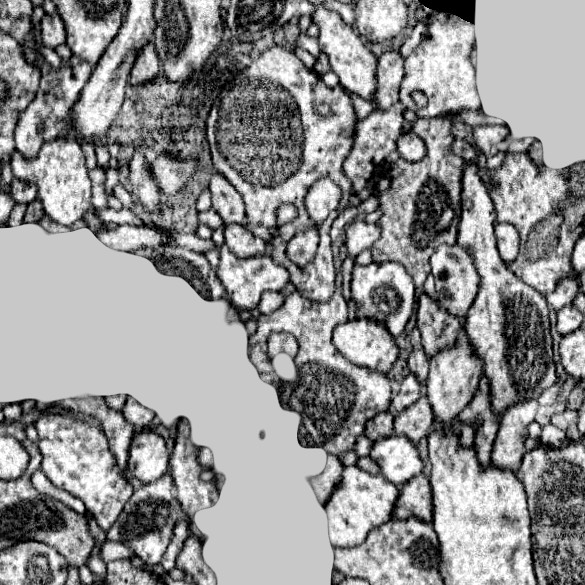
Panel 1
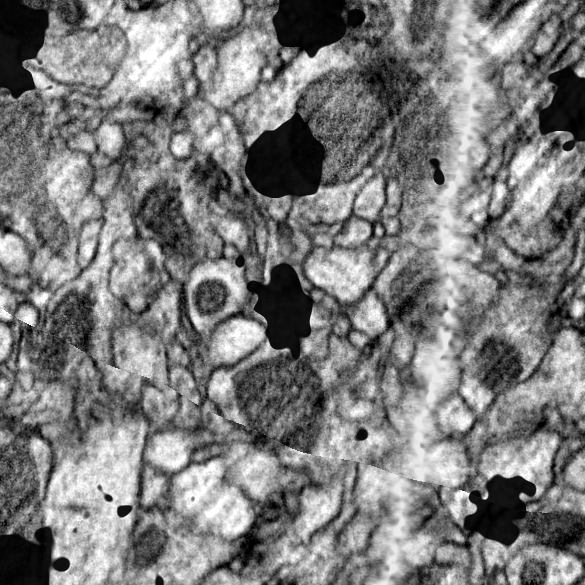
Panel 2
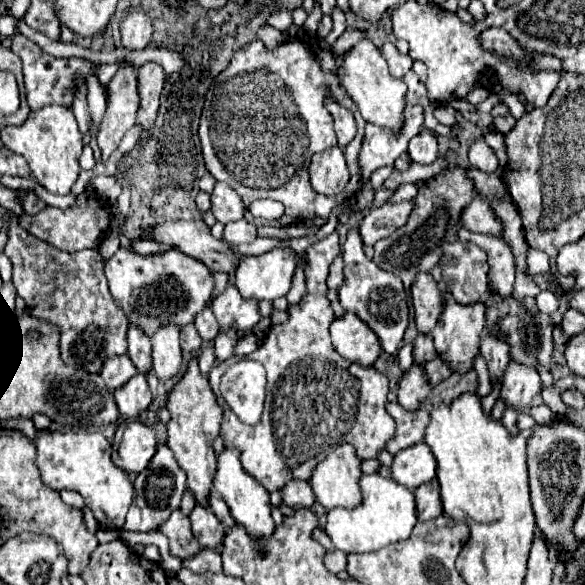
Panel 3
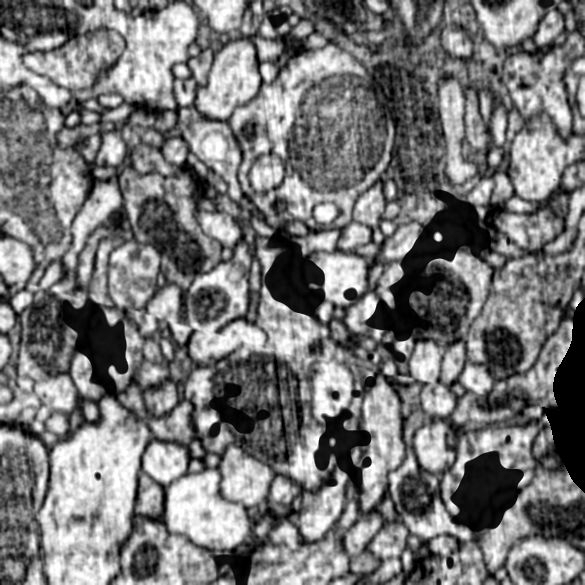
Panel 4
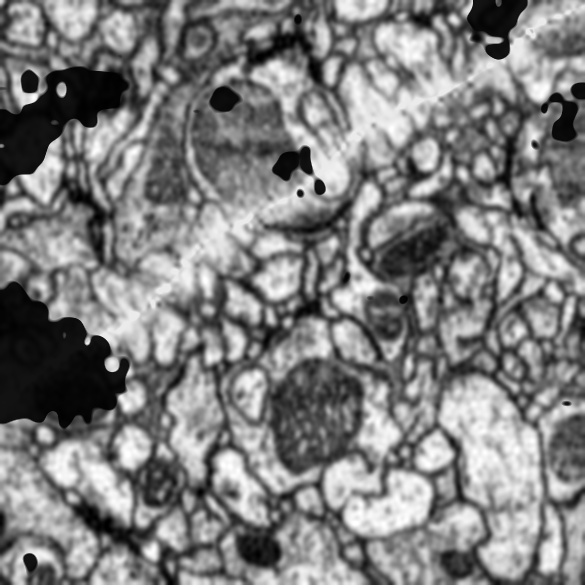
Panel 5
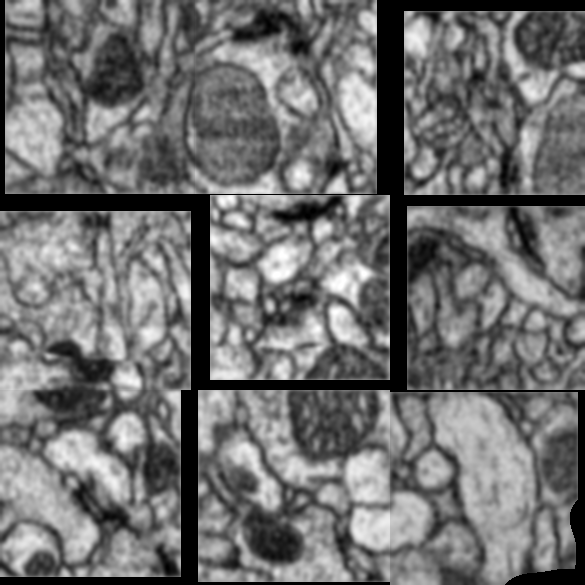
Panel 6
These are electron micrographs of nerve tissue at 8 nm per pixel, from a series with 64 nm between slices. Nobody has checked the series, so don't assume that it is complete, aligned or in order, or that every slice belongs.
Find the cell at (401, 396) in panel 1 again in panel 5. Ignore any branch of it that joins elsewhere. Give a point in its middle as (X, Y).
(456, 352)

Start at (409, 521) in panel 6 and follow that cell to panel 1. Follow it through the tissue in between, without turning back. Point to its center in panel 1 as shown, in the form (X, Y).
(362, 501)

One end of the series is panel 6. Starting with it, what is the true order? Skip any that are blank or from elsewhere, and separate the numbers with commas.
6, 5, 3, 4, 2, 1

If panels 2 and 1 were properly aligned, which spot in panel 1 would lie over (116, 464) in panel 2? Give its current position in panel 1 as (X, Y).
(457, 475)

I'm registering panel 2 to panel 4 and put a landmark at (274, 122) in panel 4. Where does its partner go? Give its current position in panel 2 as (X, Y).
(275, 117)

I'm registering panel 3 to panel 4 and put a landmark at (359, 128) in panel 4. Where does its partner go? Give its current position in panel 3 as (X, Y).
(236, 126)

